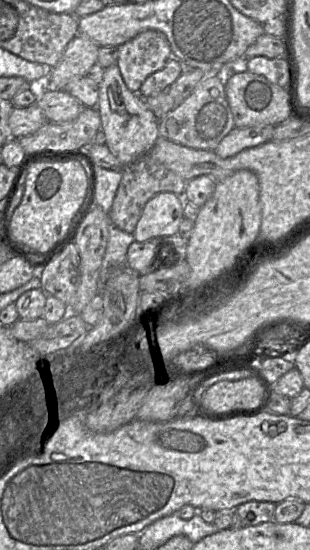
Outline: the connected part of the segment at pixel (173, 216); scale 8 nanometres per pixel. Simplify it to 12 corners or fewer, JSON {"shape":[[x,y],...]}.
{"shape":[[161,192],[144,206],[134,240],[178,232],[183,194]]}

